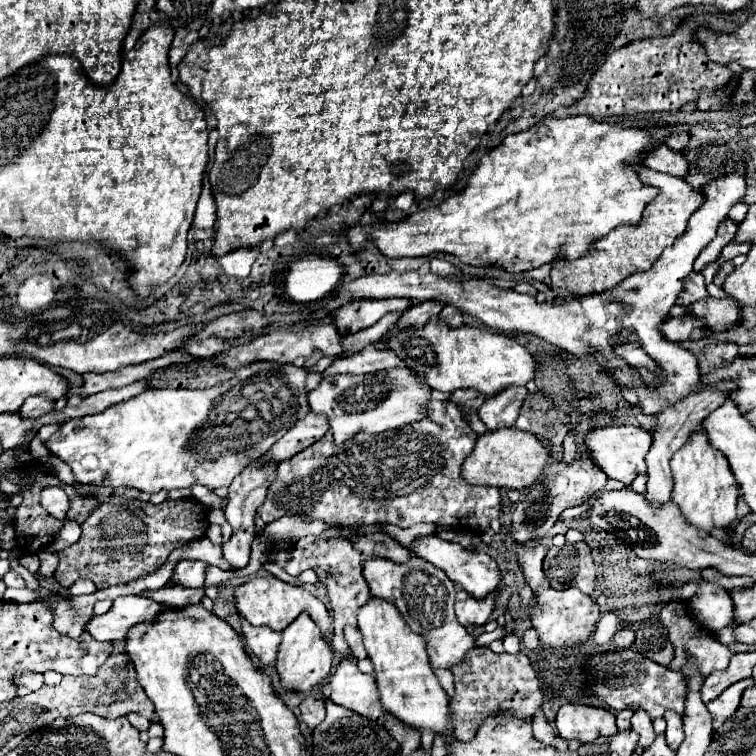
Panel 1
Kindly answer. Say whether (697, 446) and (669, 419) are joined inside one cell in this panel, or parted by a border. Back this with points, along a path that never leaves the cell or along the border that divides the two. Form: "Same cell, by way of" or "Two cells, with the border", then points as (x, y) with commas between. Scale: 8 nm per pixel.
Two cells, with the border (671, 501), (673, 476), (670, 460), (688, 442), (688, 438), (694, 432), (700, 430)

